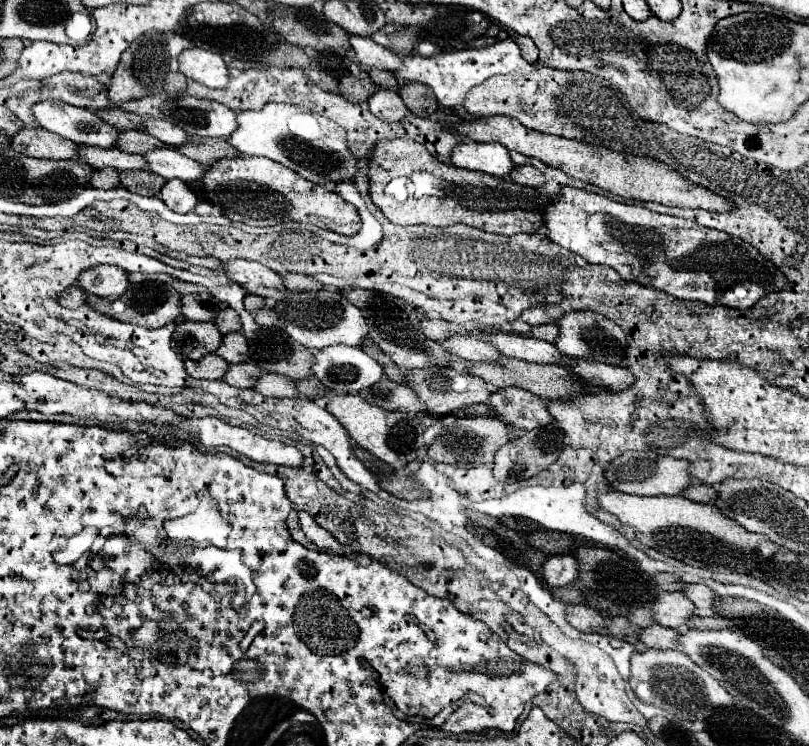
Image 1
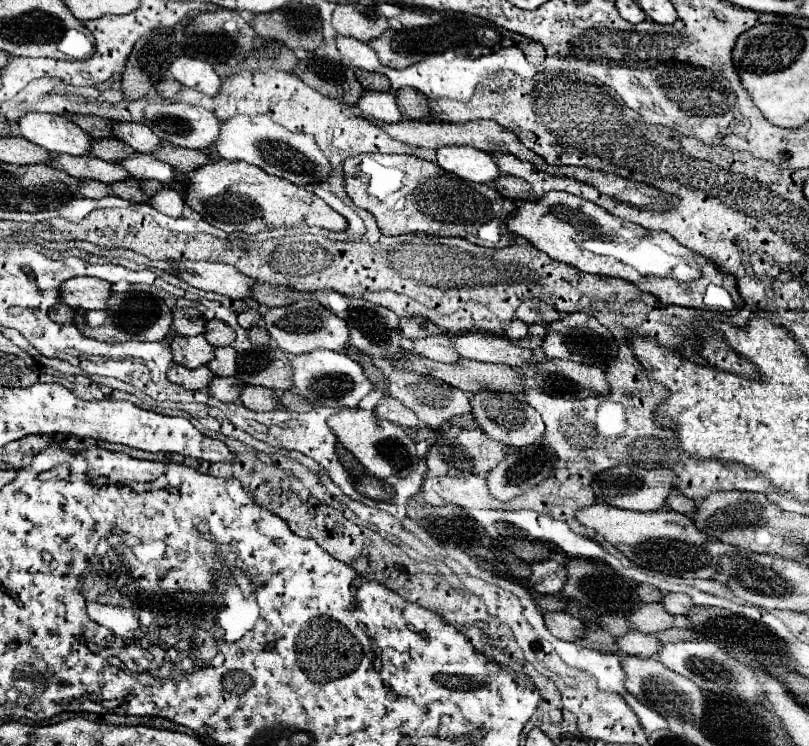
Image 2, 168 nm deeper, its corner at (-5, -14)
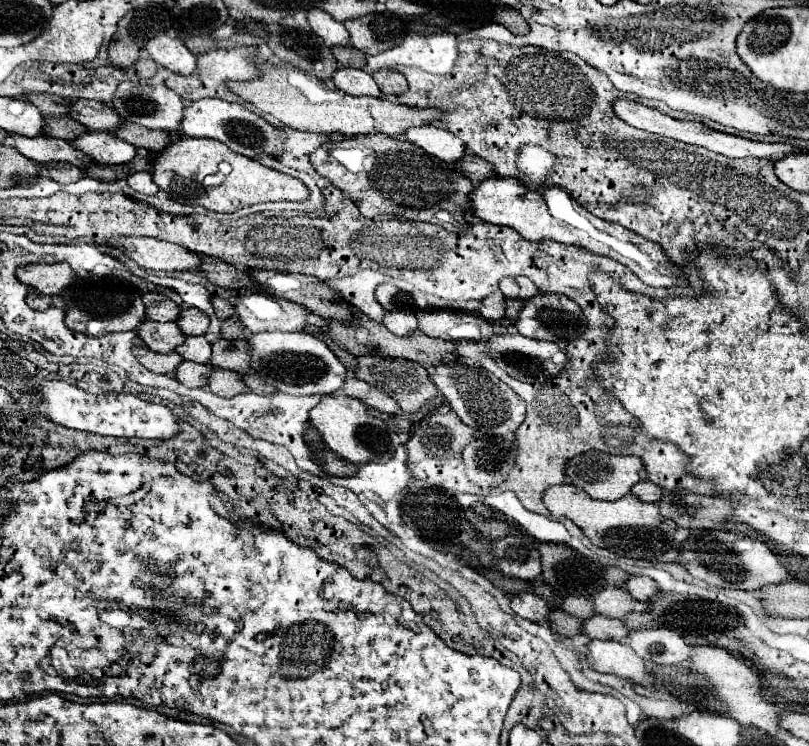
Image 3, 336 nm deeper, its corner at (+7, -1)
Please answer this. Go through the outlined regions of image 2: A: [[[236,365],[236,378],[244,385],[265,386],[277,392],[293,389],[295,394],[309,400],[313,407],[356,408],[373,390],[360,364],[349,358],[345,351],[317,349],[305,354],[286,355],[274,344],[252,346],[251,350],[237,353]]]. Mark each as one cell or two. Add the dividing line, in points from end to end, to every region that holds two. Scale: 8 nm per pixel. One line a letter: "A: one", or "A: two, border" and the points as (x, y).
A: two, border (287, 355), (288, 363), (291, 366), (291, 383), (293, 388)

